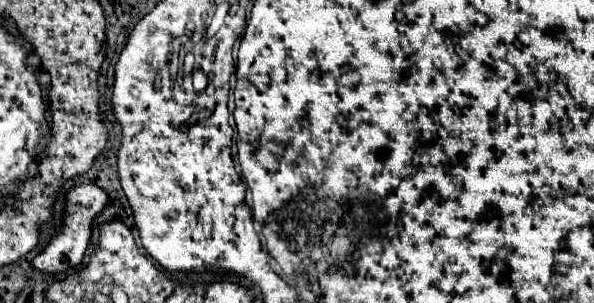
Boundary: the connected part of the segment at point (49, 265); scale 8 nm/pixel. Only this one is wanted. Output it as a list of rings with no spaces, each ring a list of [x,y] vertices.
[[[83,183],[73,187],[67,193],[67,209],[65,209],[65,223],[63,223],[63,233],[59,233],[57,237],[53,237],[49,241],[49,245],[43,249],[43,253],[39,253],[33,259],[33,267],[43,271],[43,273],[63,273],[71,267],[77,267],[83,261],[83,255],[89,247],[91,241],[91,225],[95,221],[95,217],[105,209],[105,205],[109,203],[107,193],[93,185],[93,183]]]

